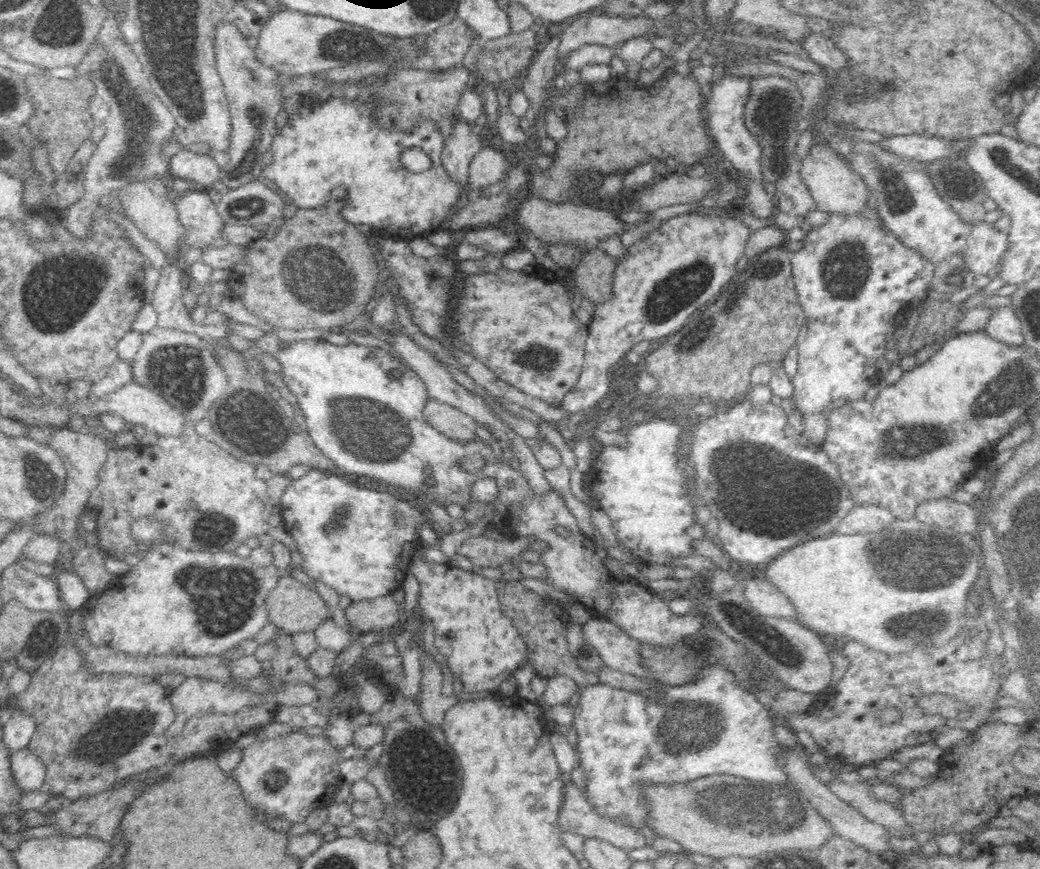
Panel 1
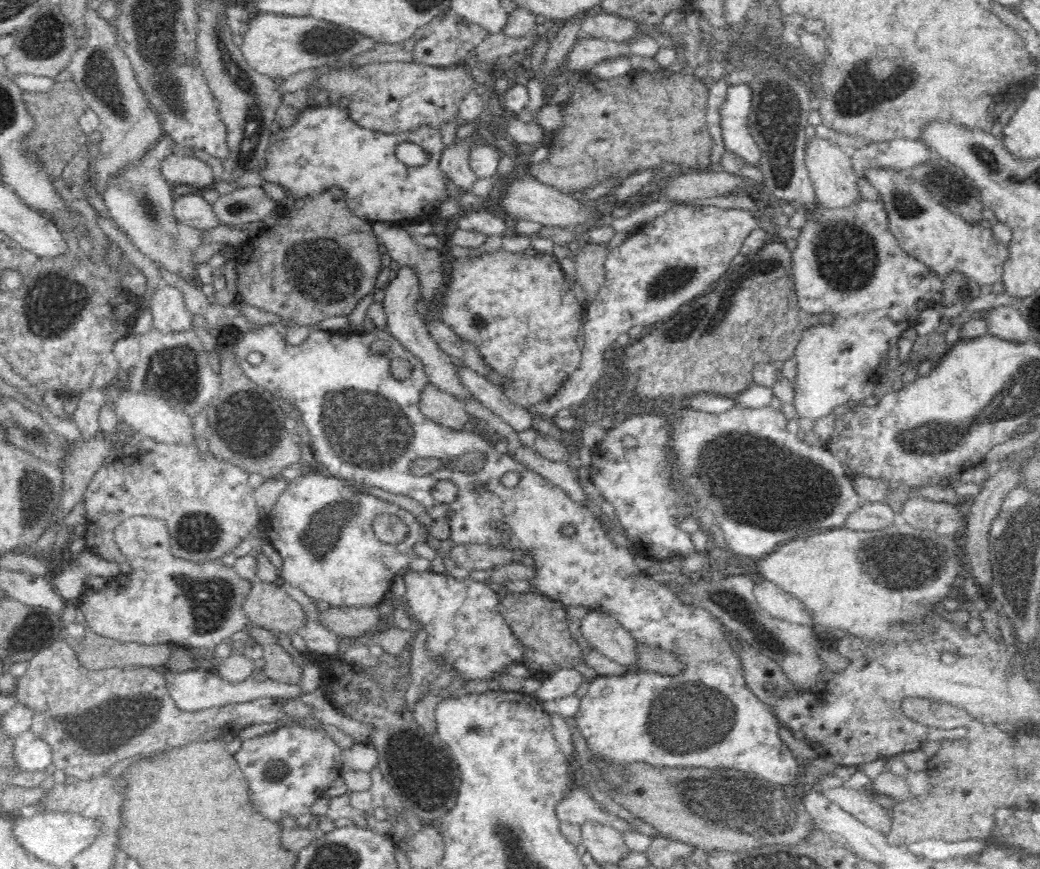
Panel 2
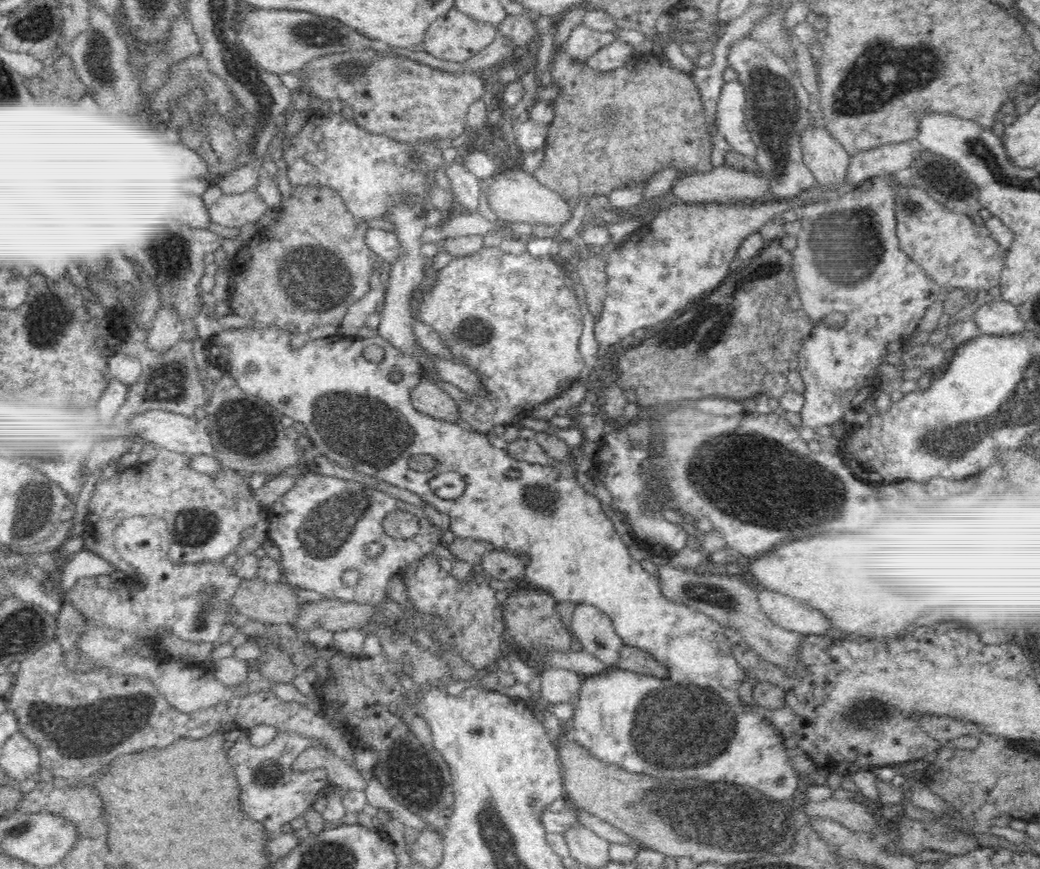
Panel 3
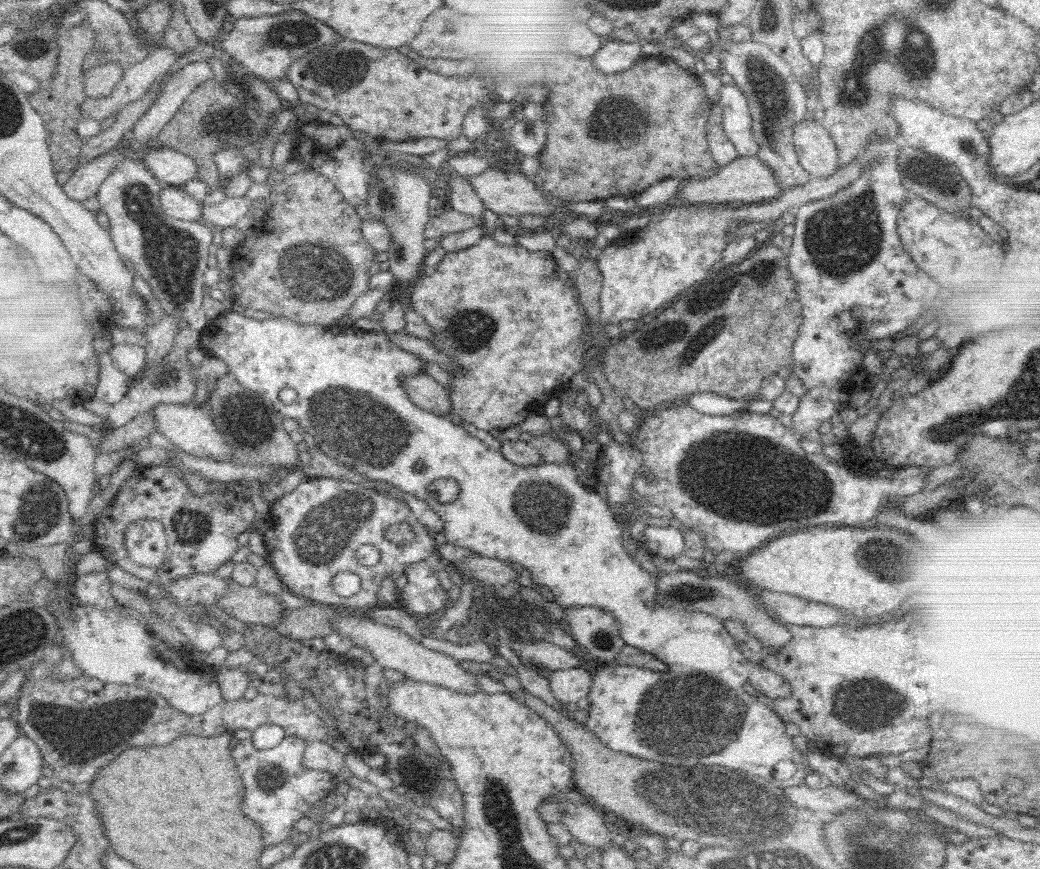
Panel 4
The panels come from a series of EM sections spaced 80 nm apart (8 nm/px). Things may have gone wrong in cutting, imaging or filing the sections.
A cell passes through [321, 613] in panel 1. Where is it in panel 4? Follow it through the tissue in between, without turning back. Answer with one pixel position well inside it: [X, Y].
[249, 603]

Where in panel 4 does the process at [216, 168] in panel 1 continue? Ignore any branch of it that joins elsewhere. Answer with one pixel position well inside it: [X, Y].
[172, 168]

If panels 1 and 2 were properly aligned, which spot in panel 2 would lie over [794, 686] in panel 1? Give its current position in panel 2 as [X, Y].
[792, 684]

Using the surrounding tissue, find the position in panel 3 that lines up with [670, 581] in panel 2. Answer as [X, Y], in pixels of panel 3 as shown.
[666, 577]

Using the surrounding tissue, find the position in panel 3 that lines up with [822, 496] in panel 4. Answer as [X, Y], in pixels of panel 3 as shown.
[831, 501]

